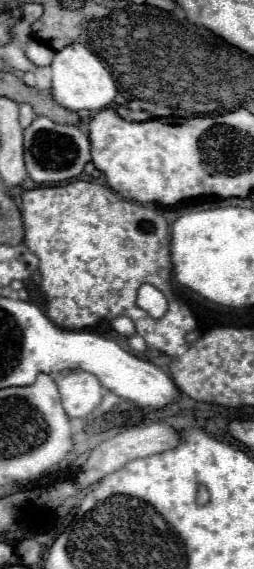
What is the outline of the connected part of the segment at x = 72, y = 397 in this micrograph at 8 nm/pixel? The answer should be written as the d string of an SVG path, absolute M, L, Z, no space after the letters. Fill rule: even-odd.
M66 371L58 373L54 379L62 397L64 411L70 417L86 417L100 405L102 385L96 375L88 371Z

